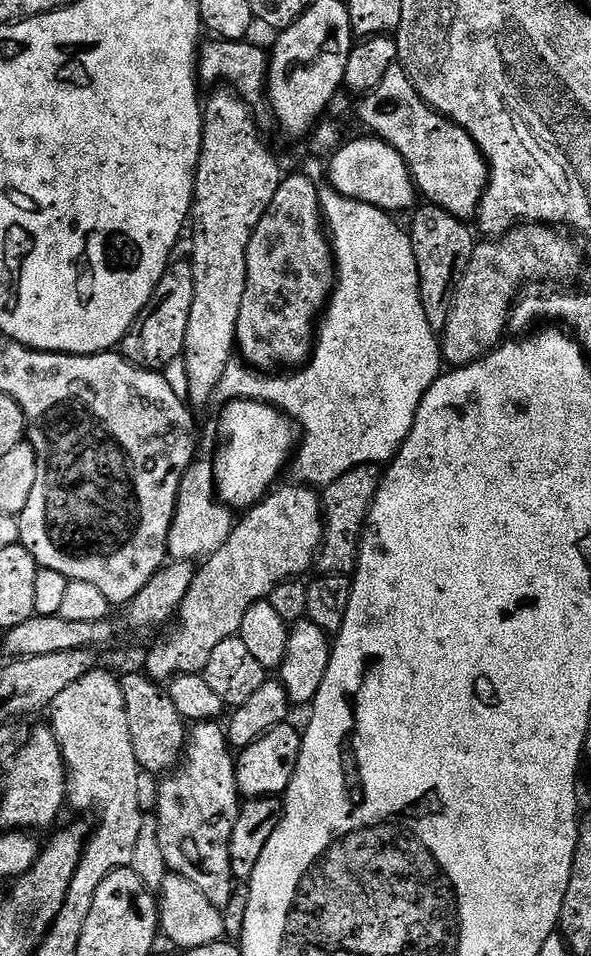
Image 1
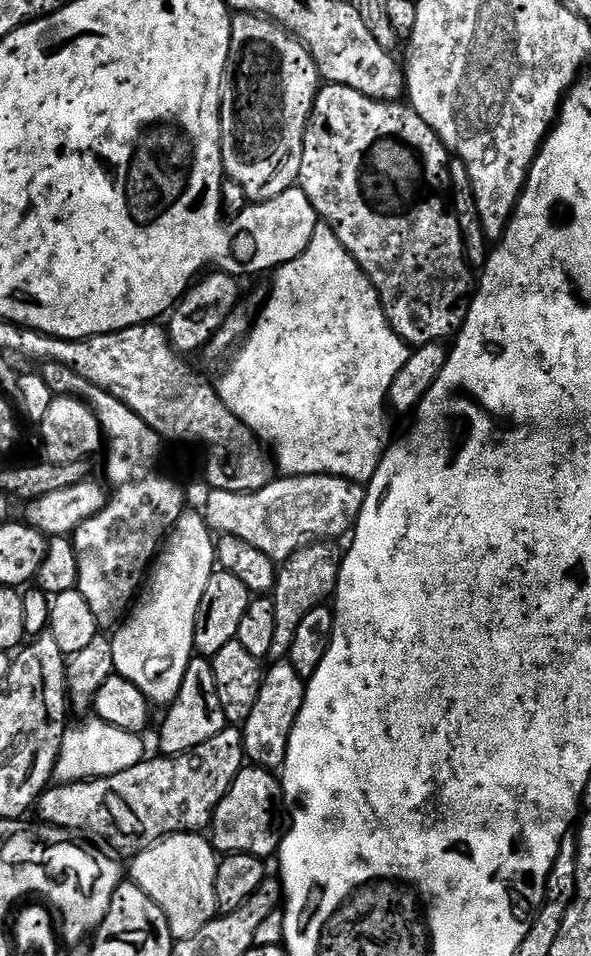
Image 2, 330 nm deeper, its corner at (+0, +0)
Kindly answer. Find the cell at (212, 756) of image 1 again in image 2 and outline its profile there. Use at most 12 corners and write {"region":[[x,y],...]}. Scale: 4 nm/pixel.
{"region":[[193,655],[160,724],[165,757],[229,727],[209,657]]}

